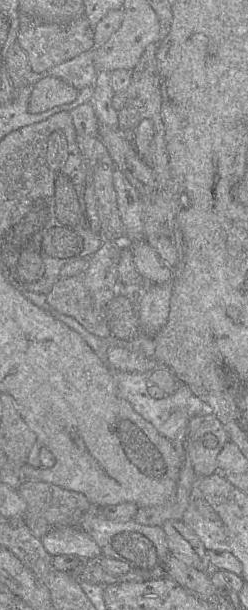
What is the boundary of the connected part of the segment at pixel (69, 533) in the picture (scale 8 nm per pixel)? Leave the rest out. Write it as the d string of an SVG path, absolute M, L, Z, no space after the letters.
M56 527L40 540L45 550L53 557L75 555L82 560L102 558L98 545L79 527Z

